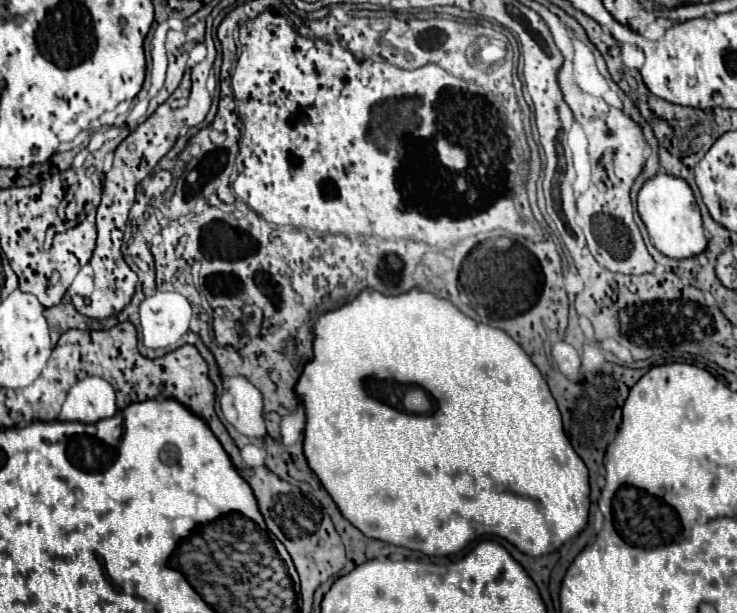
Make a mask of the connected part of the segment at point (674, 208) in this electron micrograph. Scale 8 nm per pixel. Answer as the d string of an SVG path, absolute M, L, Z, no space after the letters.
M662 171L656 177L648 179L638 193L638 213L648 229L654 247L662 255L672 259L688 259L706 251L708 237L702 227L702 215L696 205L694 193L684 179L666 175Z

